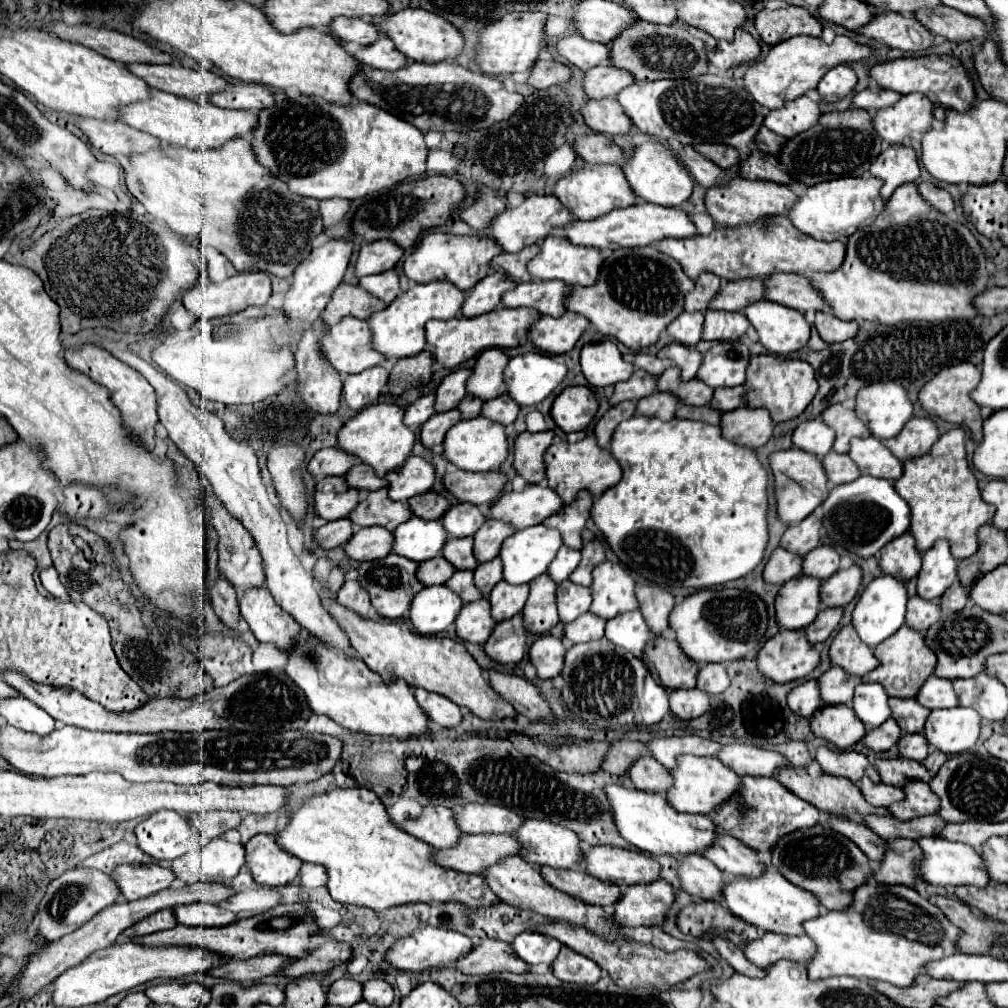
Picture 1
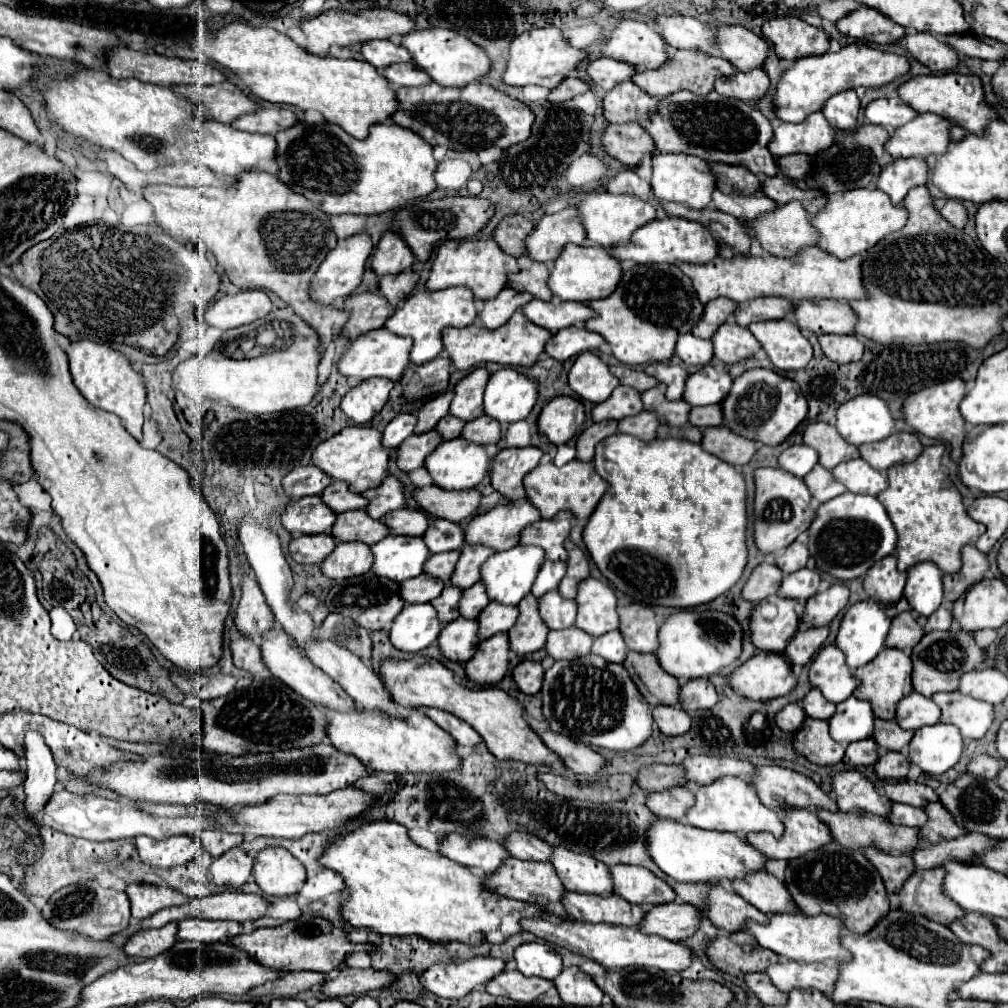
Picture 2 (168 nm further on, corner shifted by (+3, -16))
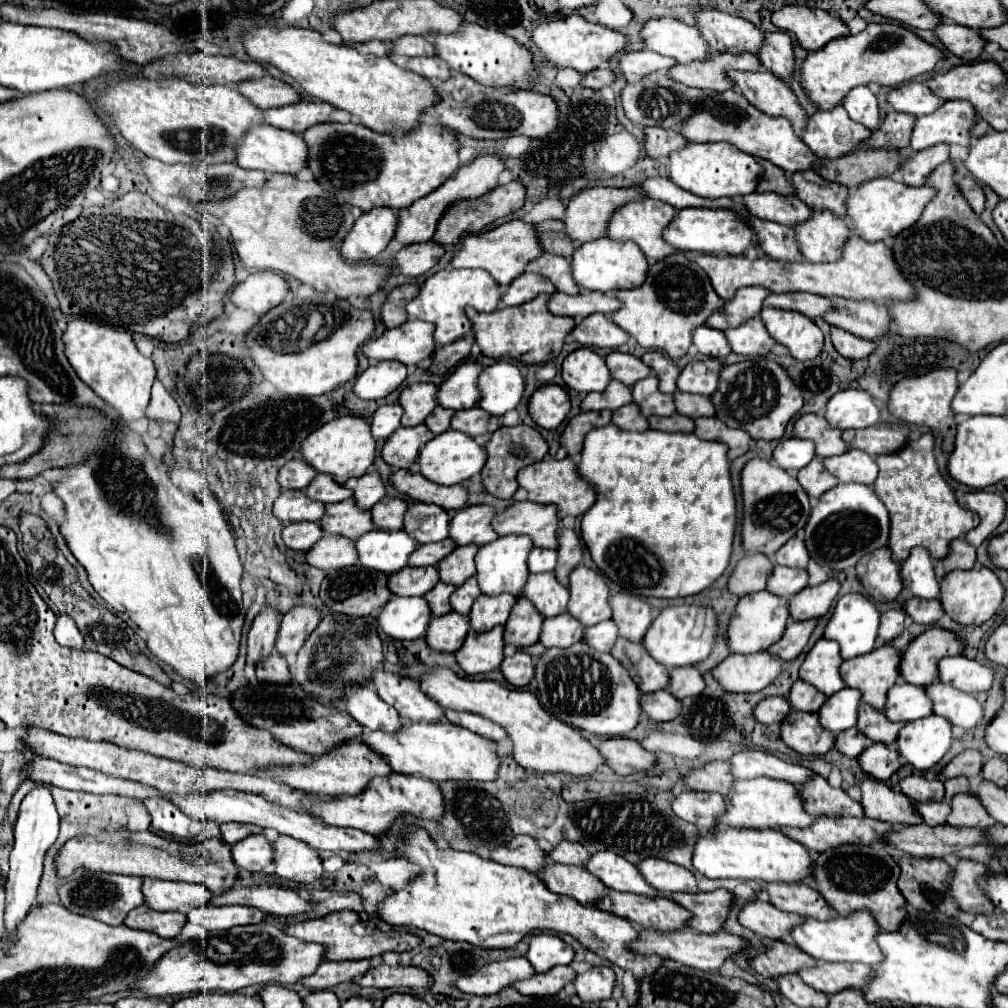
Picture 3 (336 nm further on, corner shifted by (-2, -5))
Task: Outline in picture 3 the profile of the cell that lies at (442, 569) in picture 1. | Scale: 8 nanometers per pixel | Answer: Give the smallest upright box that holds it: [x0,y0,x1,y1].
[391,567,439,595]

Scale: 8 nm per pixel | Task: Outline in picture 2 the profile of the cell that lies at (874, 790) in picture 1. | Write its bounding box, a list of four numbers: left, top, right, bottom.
[888,804,926,826]

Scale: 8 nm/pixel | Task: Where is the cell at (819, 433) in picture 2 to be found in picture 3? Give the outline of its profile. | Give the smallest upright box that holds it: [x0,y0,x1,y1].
[795,415,847,457]

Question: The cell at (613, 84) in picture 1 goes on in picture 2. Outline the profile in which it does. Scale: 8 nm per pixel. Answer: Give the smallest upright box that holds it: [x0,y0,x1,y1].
[604,82,658,122]

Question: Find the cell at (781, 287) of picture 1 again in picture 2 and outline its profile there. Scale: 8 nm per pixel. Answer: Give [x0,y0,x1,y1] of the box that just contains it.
[794,300,858,334]

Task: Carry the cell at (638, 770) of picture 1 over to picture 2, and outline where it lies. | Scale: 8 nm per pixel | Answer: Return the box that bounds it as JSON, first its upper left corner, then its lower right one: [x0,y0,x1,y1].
[646,788,694,820]

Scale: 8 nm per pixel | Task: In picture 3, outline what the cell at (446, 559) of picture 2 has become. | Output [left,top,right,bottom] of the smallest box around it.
[411,537,455,567]

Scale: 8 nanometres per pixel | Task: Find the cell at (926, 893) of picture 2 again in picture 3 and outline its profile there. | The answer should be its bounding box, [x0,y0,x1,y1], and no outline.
[947,861,995,913]

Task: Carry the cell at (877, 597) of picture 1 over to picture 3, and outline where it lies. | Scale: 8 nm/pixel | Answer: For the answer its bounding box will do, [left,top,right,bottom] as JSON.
[825,593,881,659]

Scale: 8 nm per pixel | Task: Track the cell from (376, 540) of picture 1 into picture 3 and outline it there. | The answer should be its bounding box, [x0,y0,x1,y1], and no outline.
[307,535,359,569]

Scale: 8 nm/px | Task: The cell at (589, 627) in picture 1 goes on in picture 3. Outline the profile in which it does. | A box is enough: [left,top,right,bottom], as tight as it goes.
[539,613,585,647]

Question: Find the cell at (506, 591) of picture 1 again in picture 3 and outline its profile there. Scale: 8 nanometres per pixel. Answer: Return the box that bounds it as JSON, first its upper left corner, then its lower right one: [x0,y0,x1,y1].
[469,593,517,631]

